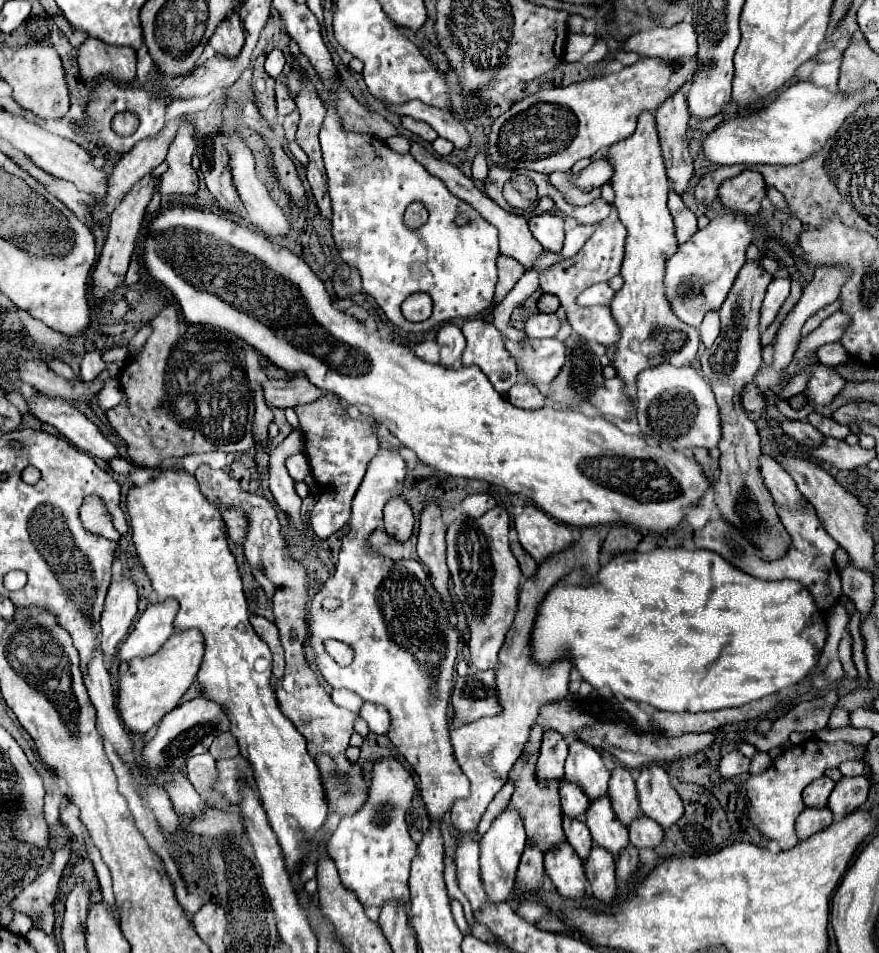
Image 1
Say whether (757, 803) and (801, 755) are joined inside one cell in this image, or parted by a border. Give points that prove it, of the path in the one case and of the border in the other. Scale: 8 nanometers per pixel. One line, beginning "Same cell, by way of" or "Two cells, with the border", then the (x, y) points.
Same cell, by way of (777, 799), (799, 779)

